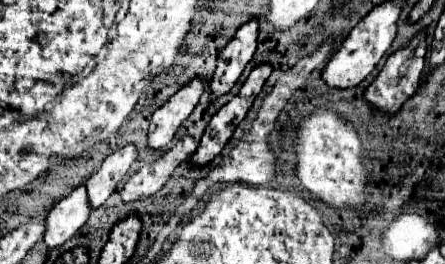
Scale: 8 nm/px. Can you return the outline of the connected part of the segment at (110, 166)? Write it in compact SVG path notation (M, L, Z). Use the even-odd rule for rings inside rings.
M132 143L122 149L116 149L112 155L104 159L102 167L86 181L92 209L100 207L110 197L110 193L116 189L116 185L136 159L138 159L138 149Z

